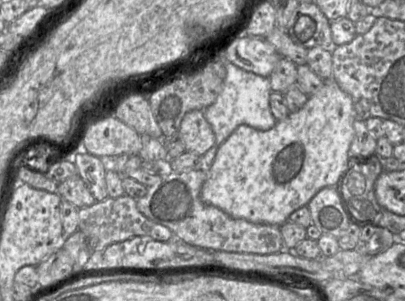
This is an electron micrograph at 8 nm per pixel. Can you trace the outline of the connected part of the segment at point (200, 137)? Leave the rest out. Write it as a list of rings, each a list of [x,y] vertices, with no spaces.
[[[203,110],[187,112],[178,130],[185,152],[203,156],[214,144],[215,134],[206,120]]]

